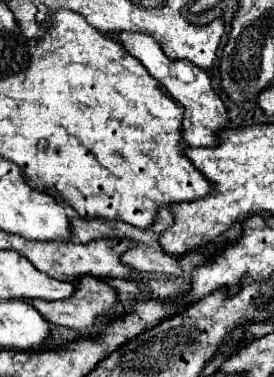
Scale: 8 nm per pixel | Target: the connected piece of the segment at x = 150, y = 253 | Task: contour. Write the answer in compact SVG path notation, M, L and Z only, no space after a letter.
M161 208L157 218L159 220L147 230L133 228L133 226L121 224L121 222L115 226L115 234L137 242L137 246L127 250L121 256L121 260L139 272L159 272L159 274L181 276L181 256L167 254L159 242L161 234L175 224L171 208Z

